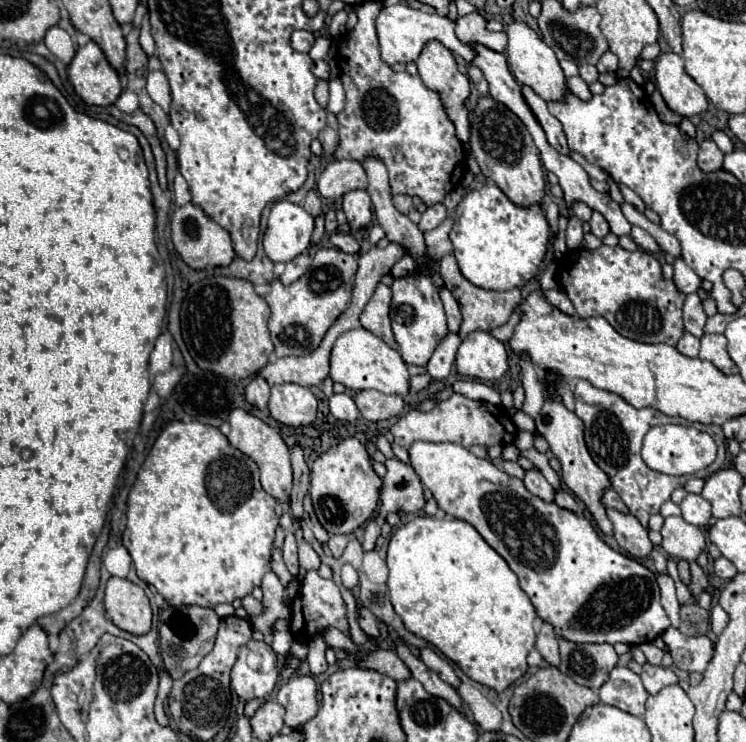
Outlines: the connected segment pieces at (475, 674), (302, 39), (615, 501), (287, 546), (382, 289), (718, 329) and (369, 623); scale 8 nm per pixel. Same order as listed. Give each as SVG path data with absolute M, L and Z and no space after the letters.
M418 515L394 531L388 543L386 563L390 569L390 601L408 631L426 639L450 661L454 661L470 679L494 691L508 689L526 673L526 657L536 643L536 633L532 629L536 609L528 595L520 589L518 577L508 563L480 537L470 523L456 517L438 519Z
M294 31L292 33L292 47L300 53L308 53L314 45L314 33L310 31Z
M606 489L606 491L604 491L604 495L602 495L602 505L604 505L604 507L614 507L614 509L618 509L618 511L628 513L628 511L626 511L628 507L622 503L622 499L618 497L618 493L616 493L614 489Z
M292 531L286 533L286 541L284 541L282 551L284 551L284 563L286 563L286 567L290 569L292 575L296 575L298 573L298 547L296 547L296 539L294 539Z
M378 283L378 287L374 289L374 295L370 297L370 301L366 303L366 307L360 315L360 323L362 323L364 329L378 335L392 349L396 349L398 345L396 345L392 329L390 329L388 309L390 309L390 287L384 285L384 283Z
M716 313L714 317L708 317L704 331L706 331L706 333L722 333L722 331L726 329L726 325L728 325L728 315Z
M364 607L360 609L358 621L360 621L360 627L362 627L362 631L364 631L366 635L378 637L378 621L376 621L376 617L374 617L368 609L364 609Z

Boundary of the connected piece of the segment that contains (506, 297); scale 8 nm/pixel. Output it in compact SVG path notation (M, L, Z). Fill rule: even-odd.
M448 253L448 255L444 255L444 257L440 259L440 275L442 275L442 279L444 279L444 287L446 287L454 297L456 297L456 293L458 293L458 305L460 305L460 313L462 313L462 319L464 319L462 325L460 325L460 331L458 331L460 339L464 339L464 337L466 337L468 333L472 333L472 331L488 331L488 329L494 329L494 327L504 325L504 323L510 319L514 307L522 301L520 289L488 291L488 289L482 289L482 287L472 285L472 283L460 273L458 263L456 263L456 259L454 259L452 253Z

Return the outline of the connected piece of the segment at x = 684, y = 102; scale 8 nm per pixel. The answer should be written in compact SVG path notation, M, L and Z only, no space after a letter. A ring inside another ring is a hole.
M672 51L660 53L654 67L656 87L666 105L682 115L692 117L708 109L708 99L702 87L684 71L684 59Z

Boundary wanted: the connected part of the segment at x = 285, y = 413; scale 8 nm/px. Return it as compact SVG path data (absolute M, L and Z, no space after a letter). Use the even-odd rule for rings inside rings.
M282 383L272 387L270 415L284 425L310 425L316 419L318 401L308 387L296 383Z

